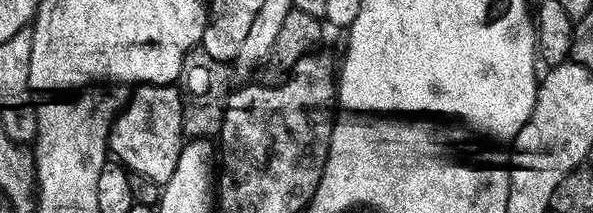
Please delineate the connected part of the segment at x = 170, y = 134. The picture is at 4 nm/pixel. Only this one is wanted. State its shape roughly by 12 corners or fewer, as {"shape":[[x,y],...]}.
{"shape":[[142,84],[110,148],[163,186],[186,140],[182,92]]}

